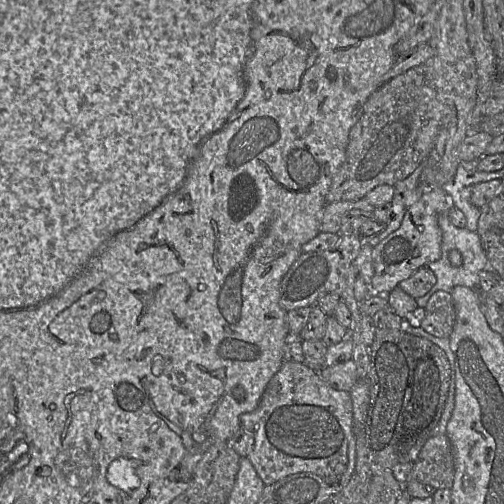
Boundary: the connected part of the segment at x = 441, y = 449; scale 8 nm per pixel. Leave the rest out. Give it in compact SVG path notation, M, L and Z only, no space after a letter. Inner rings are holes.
M446 434L429 437L413 463L410 480L429 485L435 490L451 489L454 481L452 445Z

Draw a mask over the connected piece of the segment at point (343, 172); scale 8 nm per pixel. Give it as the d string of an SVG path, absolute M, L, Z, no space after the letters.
M429 62L410 68L378 87L352 127L346 158L332 179L326 203L362 199L378 185L394 186L408 177L435 147L443 105L438 99Z

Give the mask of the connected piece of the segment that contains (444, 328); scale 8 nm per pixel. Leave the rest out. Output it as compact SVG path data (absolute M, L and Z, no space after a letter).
M446 291L435 292L428 300L425 311L420 327L433 336L449 338L456 320L451 294Z

